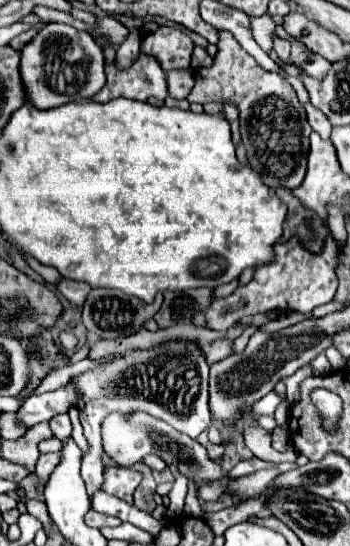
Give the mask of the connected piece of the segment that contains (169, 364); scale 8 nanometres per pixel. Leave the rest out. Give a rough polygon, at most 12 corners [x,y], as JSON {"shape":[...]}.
{"shape":[[169,340],[29,396],[35,426],[79,410],[81,478],[103,490],[101,420],[143,410],[197,438],[211,426],[209,364]]}

